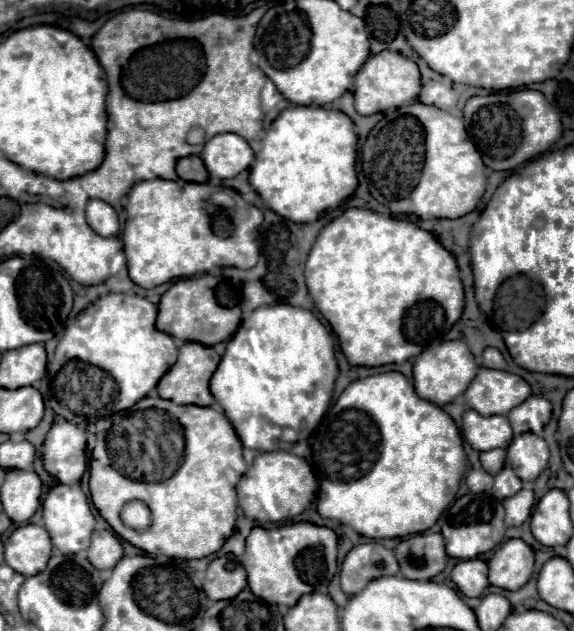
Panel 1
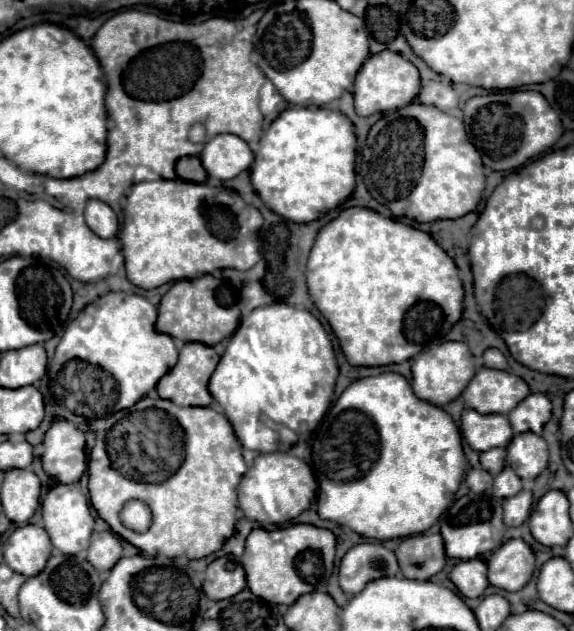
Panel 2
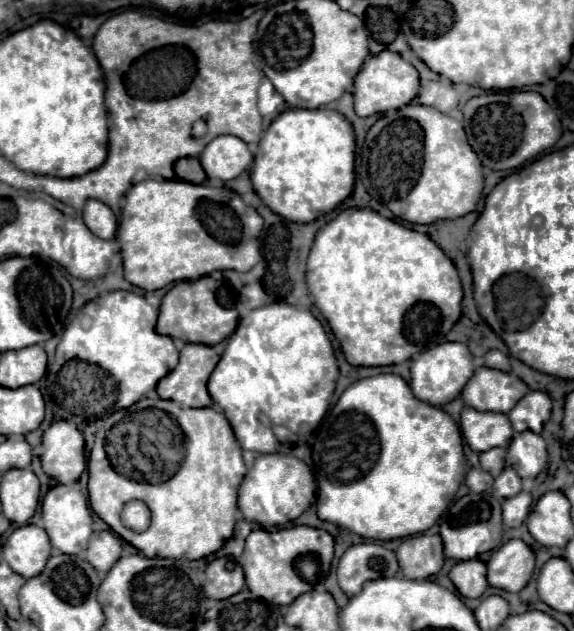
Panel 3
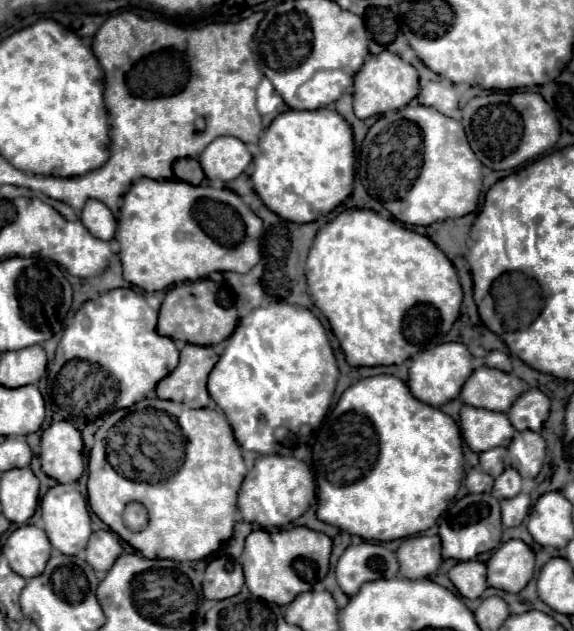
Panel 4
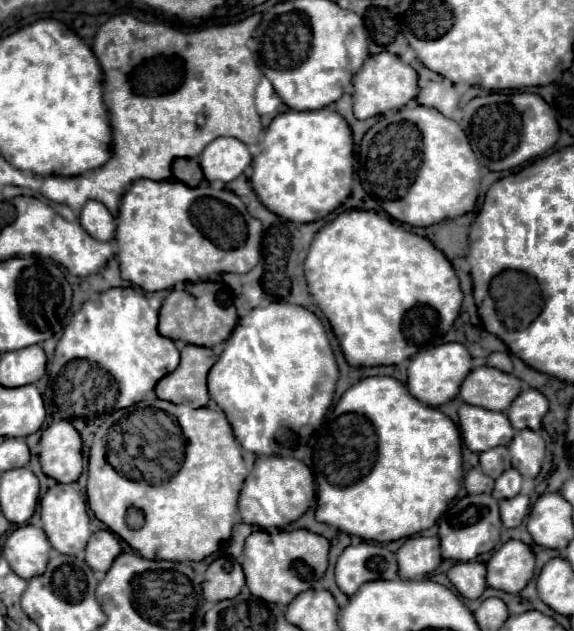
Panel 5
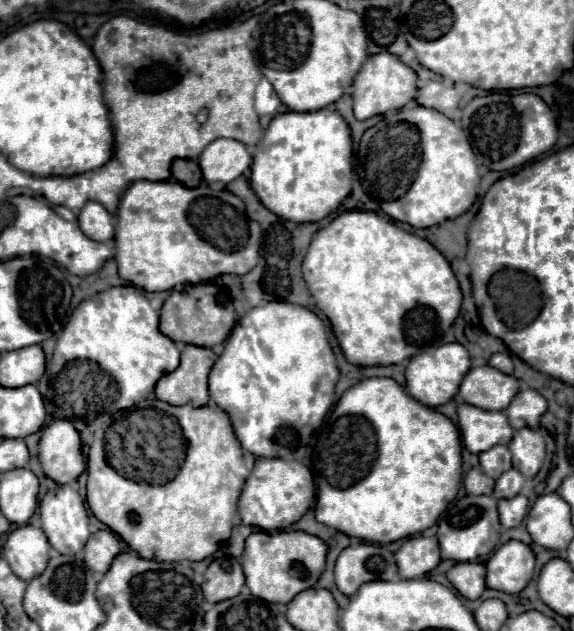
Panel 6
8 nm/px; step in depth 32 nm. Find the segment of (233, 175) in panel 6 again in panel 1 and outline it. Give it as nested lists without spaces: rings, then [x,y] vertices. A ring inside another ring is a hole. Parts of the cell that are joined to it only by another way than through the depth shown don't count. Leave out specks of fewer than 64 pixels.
[[[232,132],[226,134],[216,134],[210,138],[202,150],[202,160],[210,172],[210,176],[216,178],[234,178],[242,170],[246,170],[252,160],[254,152],[250,144]]]

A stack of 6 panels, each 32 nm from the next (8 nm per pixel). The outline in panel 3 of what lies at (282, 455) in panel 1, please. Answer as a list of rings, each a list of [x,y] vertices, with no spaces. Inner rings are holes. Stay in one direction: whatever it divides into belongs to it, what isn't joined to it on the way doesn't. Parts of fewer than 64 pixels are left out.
[[[262,454],[244,476],[238,488],[238,508],[244,518],[260,526],[286,526],[296,520],[314,500],[316,480],[312,470],[298,458],[288,454]]]

